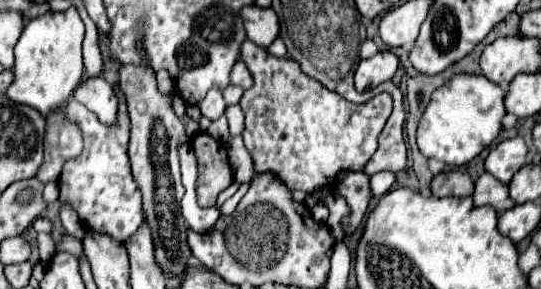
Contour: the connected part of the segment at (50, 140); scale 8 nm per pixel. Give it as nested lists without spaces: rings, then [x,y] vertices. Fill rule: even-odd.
[[[63,109],[49,113],[47,129],[45,129],[45,155],[43,165],[35,179],[41,183],[57,181],[61,175],[61,167],[67,159],[77,157],[83,149],[83,137],[77,125],[69,123]]]

